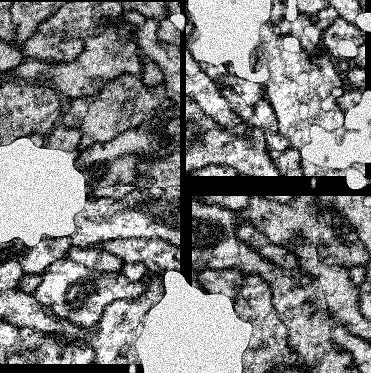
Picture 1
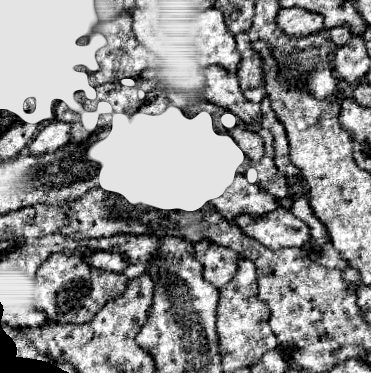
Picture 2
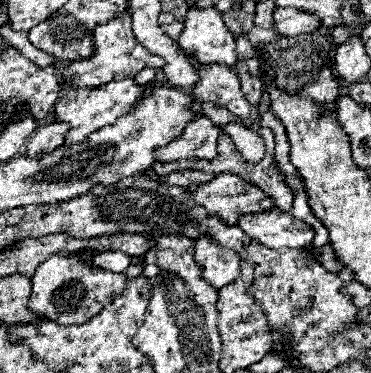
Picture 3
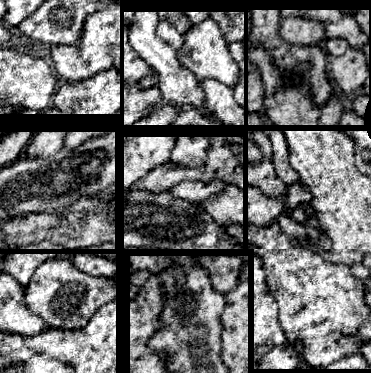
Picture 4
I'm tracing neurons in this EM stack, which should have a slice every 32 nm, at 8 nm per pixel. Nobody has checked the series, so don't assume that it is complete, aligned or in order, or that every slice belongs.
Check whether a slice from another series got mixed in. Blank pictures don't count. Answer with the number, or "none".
none

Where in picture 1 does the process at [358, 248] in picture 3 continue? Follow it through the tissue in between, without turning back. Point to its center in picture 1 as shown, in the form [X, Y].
[302, 89]

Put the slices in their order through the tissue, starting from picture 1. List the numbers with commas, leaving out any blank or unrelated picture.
1, 4, 2, 3

